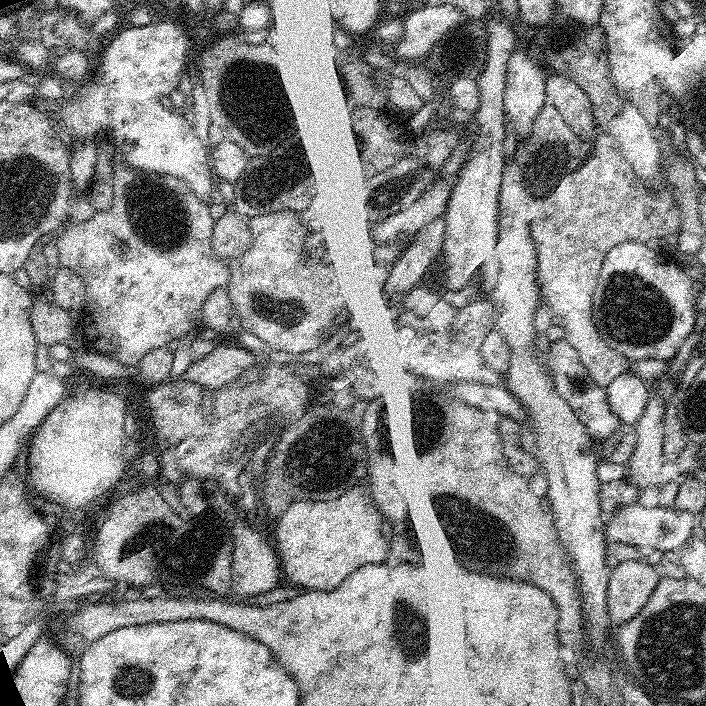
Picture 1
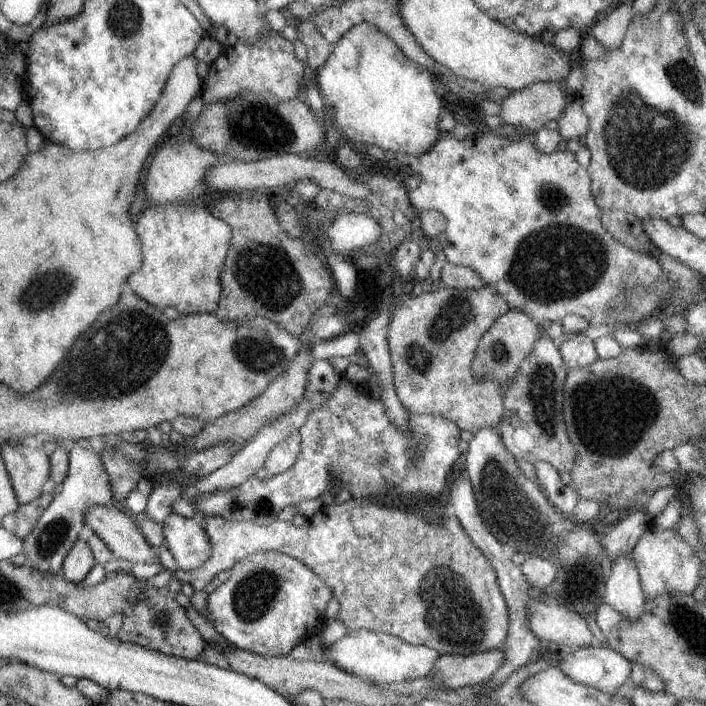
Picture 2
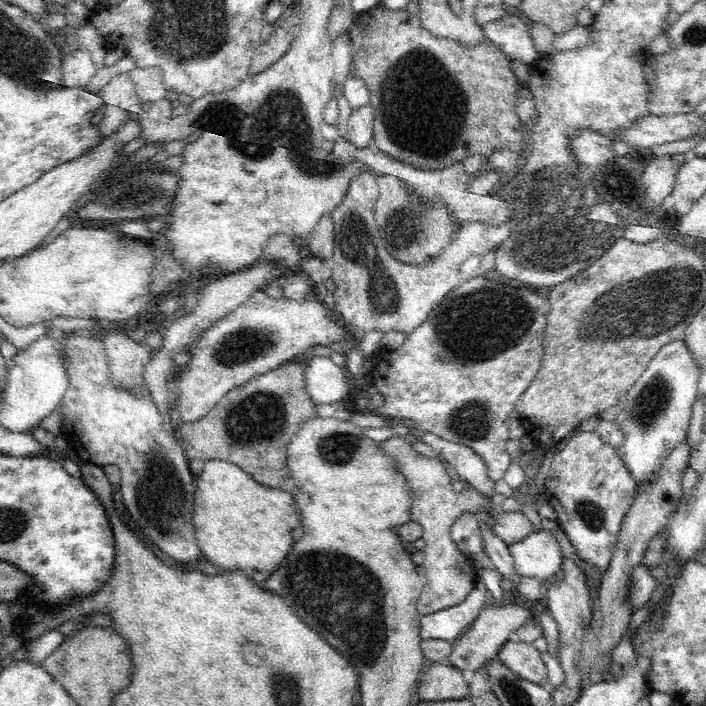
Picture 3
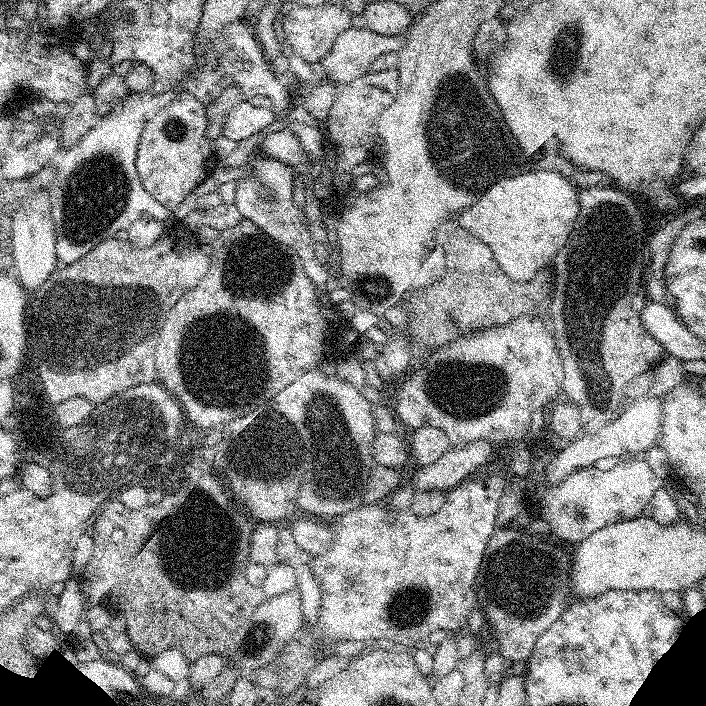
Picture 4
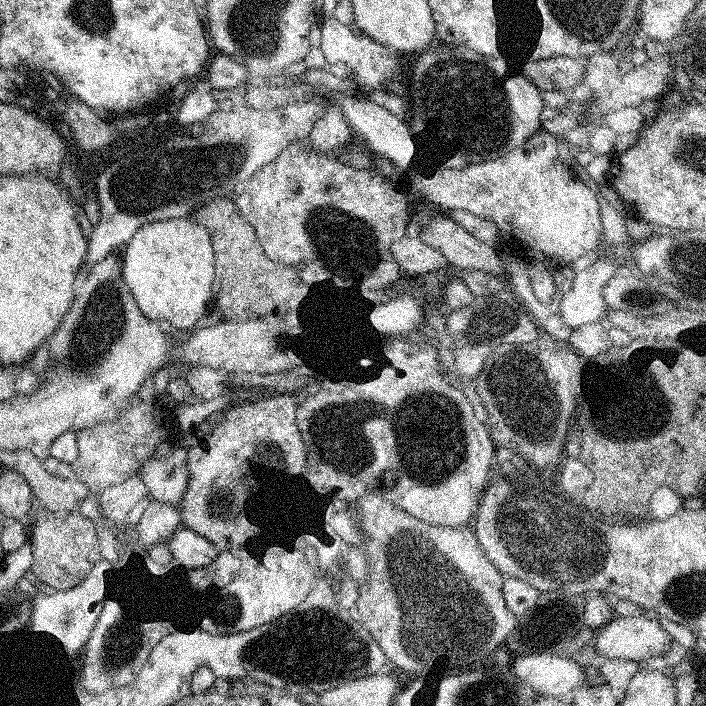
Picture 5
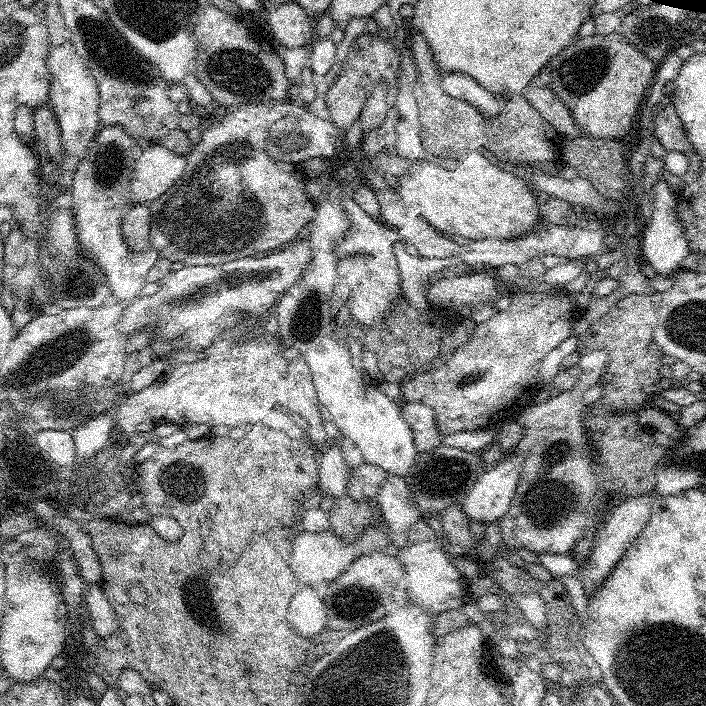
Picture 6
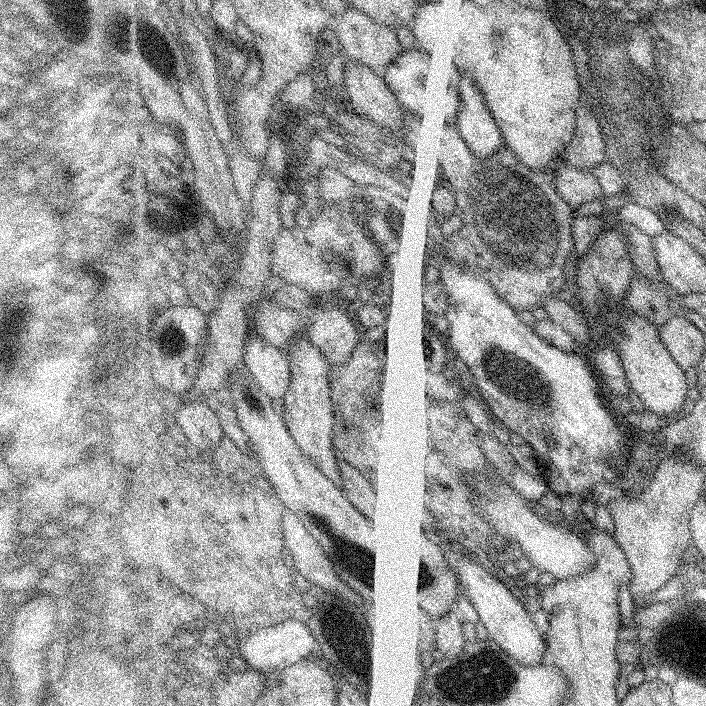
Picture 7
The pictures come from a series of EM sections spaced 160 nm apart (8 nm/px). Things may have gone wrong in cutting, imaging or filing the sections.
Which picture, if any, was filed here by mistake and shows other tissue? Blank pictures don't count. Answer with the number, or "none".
7

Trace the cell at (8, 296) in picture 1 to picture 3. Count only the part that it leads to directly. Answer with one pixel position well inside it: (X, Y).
(13, 227)

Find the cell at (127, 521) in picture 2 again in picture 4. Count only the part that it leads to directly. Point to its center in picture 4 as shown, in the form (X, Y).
(349, 60)

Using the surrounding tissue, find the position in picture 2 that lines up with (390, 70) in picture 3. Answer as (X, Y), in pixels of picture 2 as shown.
(627, 377)

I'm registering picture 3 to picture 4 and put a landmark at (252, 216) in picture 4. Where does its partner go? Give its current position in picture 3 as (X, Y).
(492, 458)

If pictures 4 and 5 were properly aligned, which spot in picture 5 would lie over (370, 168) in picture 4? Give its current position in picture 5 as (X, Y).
(166, 406)

